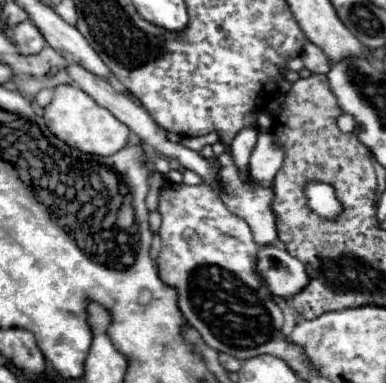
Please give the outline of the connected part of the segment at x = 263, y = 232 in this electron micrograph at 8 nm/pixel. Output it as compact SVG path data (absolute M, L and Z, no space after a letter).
M224 154L220 156L218 160L218 166L220 166L220 176L222 176L222 192L220 192L220 198L224 200L226 208L240 216L242 220L248 222L250 230L252 230L252 236L254 236L254 242L258 246L274 246L278 242L278 230L276 230L276 218L274 218L274 212L272 212L272 190L268 188L262 188L258 184L252 184L252 186L246 186L240 178L238 178L238 172L236 172L236 166L234 166L234 160L230 154Z

